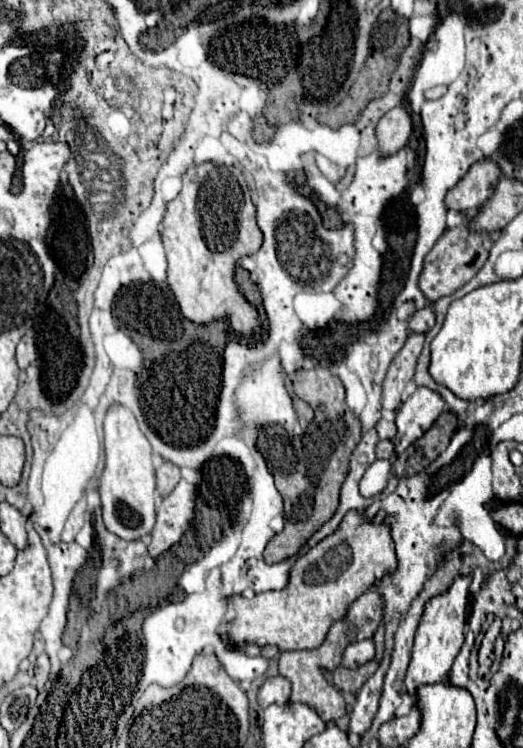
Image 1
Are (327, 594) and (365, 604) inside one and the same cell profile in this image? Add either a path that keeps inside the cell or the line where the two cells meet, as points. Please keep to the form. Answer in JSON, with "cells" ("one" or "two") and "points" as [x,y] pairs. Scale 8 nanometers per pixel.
{"cells":"two","points":[[333,624],[338,619],[343,619],[347,615],[350,603],[353,603],[354,599],[358,598],[358,595],[364,594],[368,589],[375,587]]}

